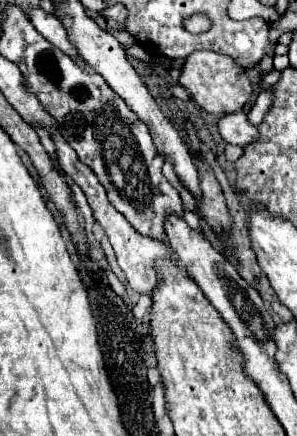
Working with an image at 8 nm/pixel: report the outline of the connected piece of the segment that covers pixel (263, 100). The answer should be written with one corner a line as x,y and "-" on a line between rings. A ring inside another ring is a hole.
265,89
263,93
259,93
259,97
257,97
253,109
251,109
249,115
247,115
251,125
259,125
259,123
263,121
265,113
267,113
267,109
269,109
269,105
271,105
271,97
273,97
273,93
271,93
269,89

